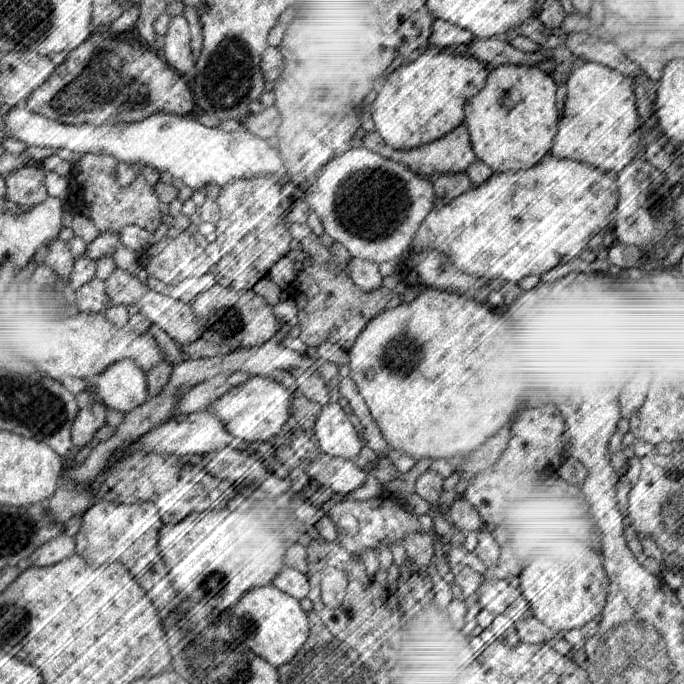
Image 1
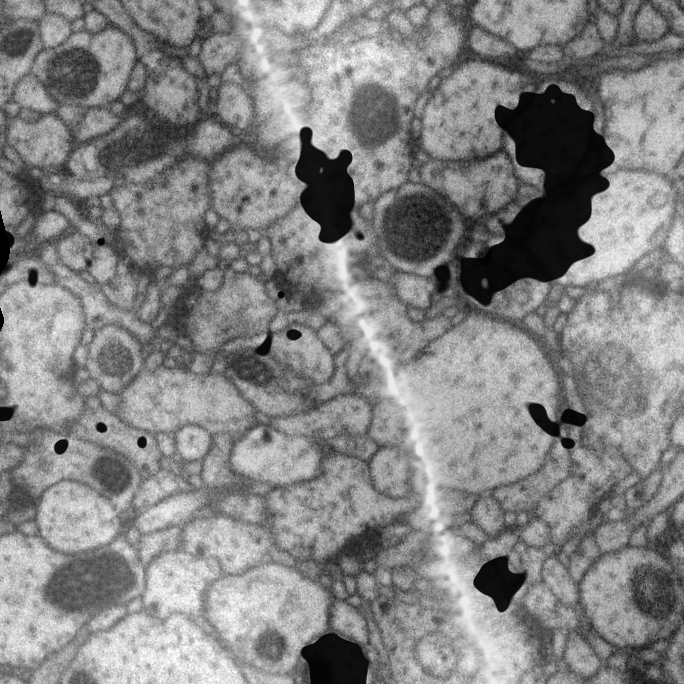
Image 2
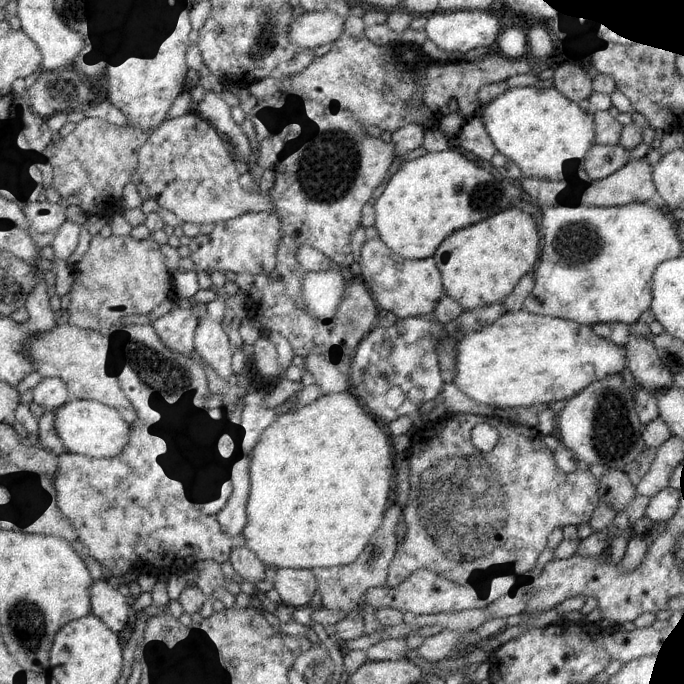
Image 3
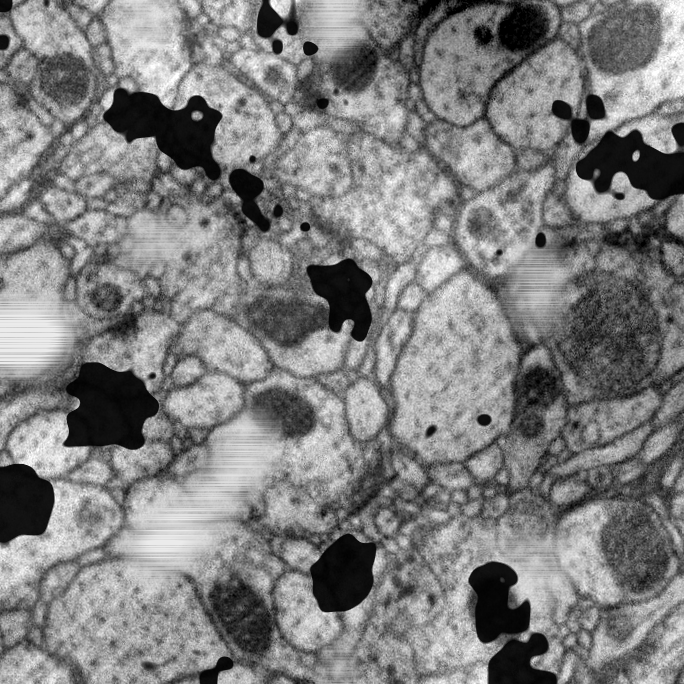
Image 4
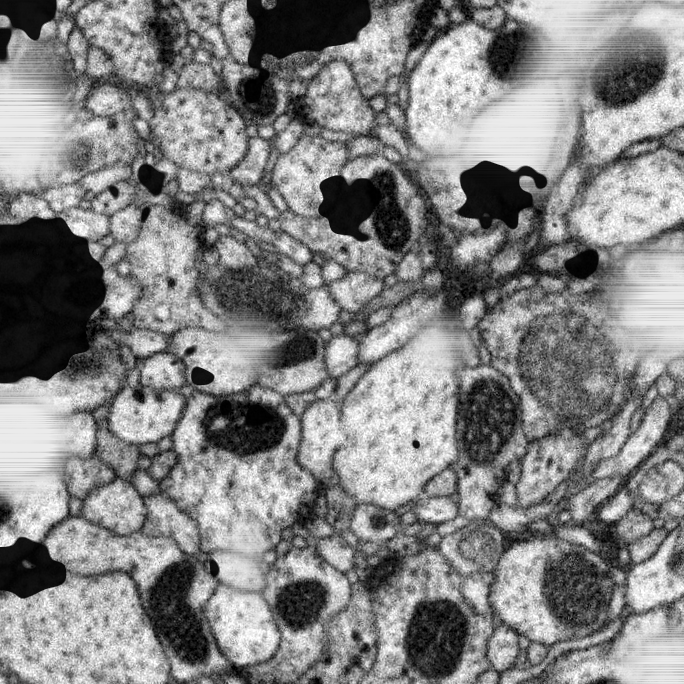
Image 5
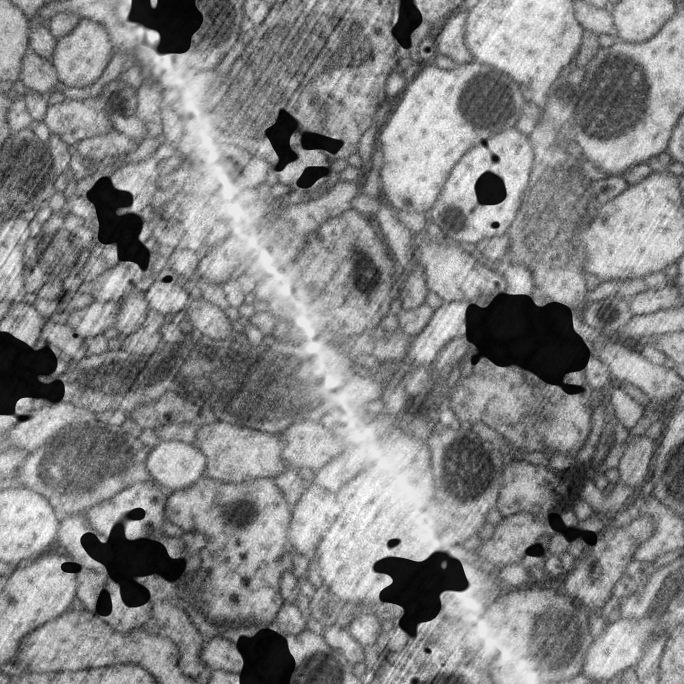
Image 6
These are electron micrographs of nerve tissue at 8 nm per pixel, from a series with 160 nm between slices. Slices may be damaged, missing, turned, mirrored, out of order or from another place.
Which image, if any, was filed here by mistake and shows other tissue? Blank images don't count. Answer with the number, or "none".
none

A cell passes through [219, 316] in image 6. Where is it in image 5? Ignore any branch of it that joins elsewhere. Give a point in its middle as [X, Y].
[235, 256]

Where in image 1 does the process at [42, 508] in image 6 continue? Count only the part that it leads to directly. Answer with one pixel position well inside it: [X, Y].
[16, 471]

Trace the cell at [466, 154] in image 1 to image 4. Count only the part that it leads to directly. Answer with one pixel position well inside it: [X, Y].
[476, 156]

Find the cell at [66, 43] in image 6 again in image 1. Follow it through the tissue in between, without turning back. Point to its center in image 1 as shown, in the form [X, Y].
[48, 13]

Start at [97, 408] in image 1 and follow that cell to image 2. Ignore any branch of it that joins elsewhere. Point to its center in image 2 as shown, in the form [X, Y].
[155, 489]

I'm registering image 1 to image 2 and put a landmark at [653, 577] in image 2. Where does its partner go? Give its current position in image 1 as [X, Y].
[589, 566]

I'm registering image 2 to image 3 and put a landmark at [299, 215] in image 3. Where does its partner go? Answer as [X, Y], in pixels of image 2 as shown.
[358, 169]

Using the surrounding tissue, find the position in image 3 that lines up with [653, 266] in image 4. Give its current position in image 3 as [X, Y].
[532, 464]

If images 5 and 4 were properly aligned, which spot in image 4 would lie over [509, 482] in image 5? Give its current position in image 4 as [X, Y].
[556, 450]

